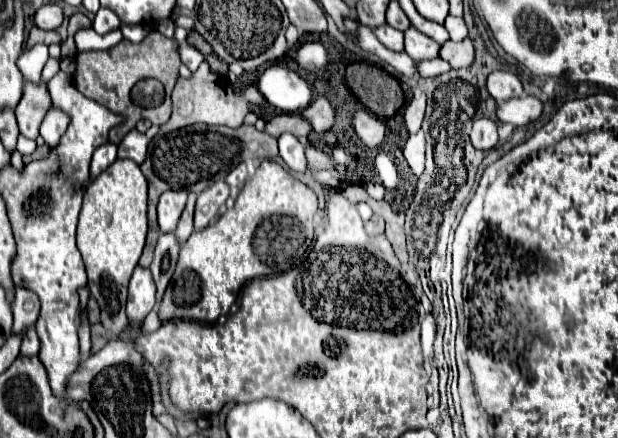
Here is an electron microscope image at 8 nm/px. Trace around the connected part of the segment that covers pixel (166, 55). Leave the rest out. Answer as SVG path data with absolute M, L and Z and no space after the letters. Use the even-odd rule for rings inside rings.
M152 30L140 44L132 44L130 40L122 40L120 44L116 44L110 50L102 50L102 52L82 52L76 54L76 76L74 76L74 84L76 88L86 96L92 98L94 102L106 106L110 112L114 114L122 114L126 116L126 122L122 124L122 128L114 128L110 130L110 142L112 144L120 144L122 138L136 128L136 124L140 120L150 120L156 126L162 126L172 112L172 102L170 102L170 94L172 88L178 80L178 68L180 68L180 56L176 50L176 40L170 40L166 36L162 36L158 30ZM144 78L156 78L158 82L164 84L166 88L166 98L160 106L156 108L142 108L136 106L130 98L130 90L134 88L136 82L144 80Z

